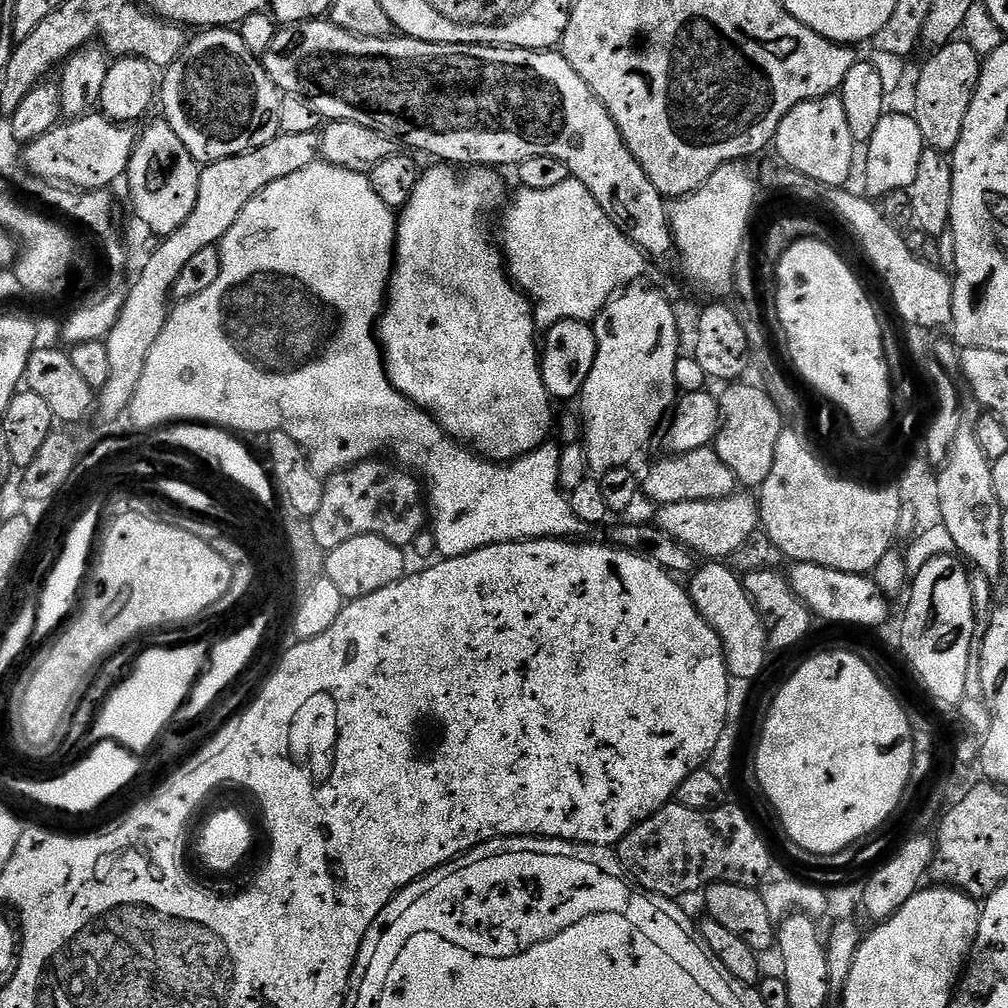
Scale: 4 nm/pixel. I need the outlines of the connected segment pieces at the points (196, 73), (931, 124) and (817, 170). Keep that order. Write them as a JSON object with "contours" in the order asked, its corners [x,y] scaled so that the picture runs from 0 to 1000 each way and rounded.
{"contours":[[[[225,28],[198,30],[186,41],[177,54],[177,58],[168,67],[162,68],[161,78],[157,83],[157,103],[163,106],[161,118],[177,133],[181,145],[188,149],[195,163],[220,161],[220,157],[232,157],[236,153],[250,151],[256,145],[264,145],[278,134],[276,109],[280,92],[264,73],[261,63],[240,42],[237,31]]],[[[955,38],[941,40],[922,56],[925,57],[913,67],[913,76],[909,79],[909,100],[903,111],[915,131],[918,144],[928,151],[942,153],[950,145],[950,137],[954,137],[954,121],[958,121],[958,109],[962,109],[962,101],[970,85],[974,57]]],[[[826,93],[808,97],[804,101],[796,101],[776,117],[776,121],[770,130],[768,148],[775,155],[777,162],[787,171],[794,171],[800,177],[806,179],[807,184],[818,183],[818,188],[837,187],[840,179],[845,175],[845,166],[850,166],[851,155],[849,159],[849,150],[851,144],[847,133],[843,129],[843,121],[839,117],[839,105],[832,94]]]]}

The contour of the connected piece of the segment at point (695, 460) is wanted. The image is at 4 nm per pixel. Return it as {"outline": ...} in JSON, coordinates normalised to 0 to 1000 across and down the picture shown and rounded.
{"outline":[[[703,442],[685,446],[655,456],[637,476],[637,488],[651,499],[651,502],[668,500],[669,498],[692,498],[693,496],[715,496],[731,487],[730,471],[716,458],[709,443]]]}

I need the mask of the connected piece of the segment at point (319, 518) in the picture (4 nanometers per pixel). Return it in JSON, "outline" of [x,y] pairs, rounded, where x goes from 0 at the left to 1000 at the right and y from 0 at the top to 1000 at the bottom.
{"outline":[[[370,454],[360,456],[357,460],[350,460],[340,468],[331,468],[321,476],[319,498],[316,499],[313,510],[308,513],[308,519],[312,526],[312,535],[314,536],[315,542],[321,544],[322,549],[330,548],[335,542],[339,542],[339,538],[347,538],[347,534],[356,532],[378,532],[383,534],[383,538],[404,545],[405,540],[416,534],[420,524],[422,527],[427,509],[419,499],[418,477],[408,467],[397,462],[392,463],[380,460],[377,454]]]}

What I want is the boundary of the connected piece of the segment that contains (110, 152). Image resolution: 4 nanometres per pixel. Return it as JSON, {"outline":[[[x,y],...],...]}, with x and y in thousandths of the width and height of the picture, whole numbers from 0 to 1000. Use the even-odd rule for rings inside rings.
{"outline":[[[102,113],[76,115],[33,139],[23,148],[22,155],[28,158],[27,170],[37,179],[51,179],[75,188],[107,188],[118,175],[120,178],[126,172],[136,137],[131,129]]]}

